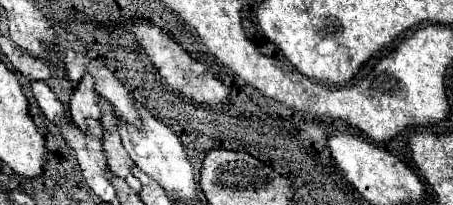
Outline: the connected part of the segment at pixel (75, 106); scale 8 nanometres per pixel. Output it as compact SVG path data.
M88 73L80 79L80 83L74 87L74 93L70 97L70 115L72 121L78 125L78 129L86 131L86 119L100 119L100 109L98 109L98 95L94 93L94 81Z

